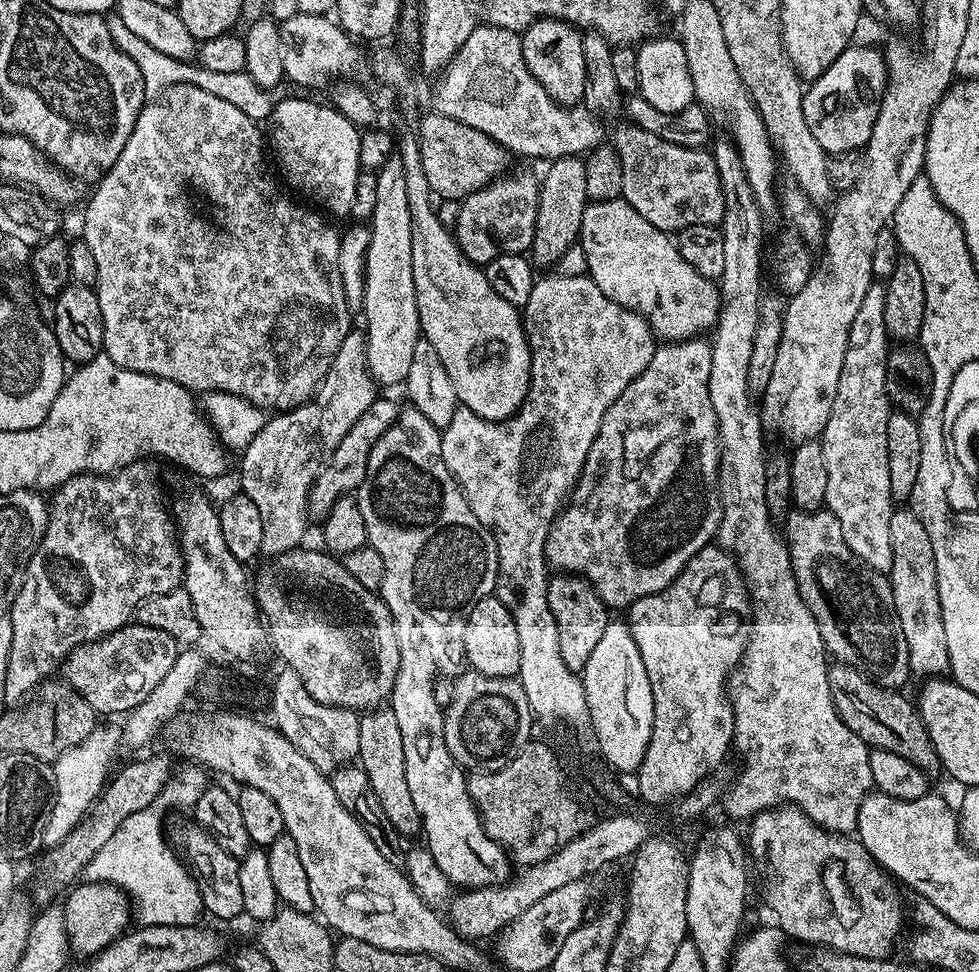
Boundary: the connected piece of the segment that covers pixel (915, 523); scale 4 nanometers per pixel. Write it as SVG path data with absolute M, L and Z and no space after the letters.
M900 506L893 511L890 518L890 550L892 551L892 570L890 579L892 582L892 593L894 594L894 606L898 618L902 622L902 635L906 637L906 650L908 651L908 666L913 677L940 678L948 672L950 666L950 650L946 650L946 626L942 626L942 606L938 602L938 574L936 573L936 559L934 558L934 546L930 542L930 534L926 532L926 526L922 526L922 518L914 514L911 507Z

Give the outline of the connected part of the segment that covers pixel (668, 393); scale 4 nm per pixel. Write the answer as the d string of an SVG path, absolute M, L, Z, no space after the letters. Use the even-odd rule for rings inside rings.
M693 338L664 342L657 347L655 354L650 358L650 366L618 394L614 406L606 410L602 418L602 426L598 426L598 434L594 438L594 446L586 454L584 468L580 472L580 481L572 489L570 499L560 509L559 516L550 526L550 534L546 538L544 556L548 559L549 569L560 574L583 576L596 588L596 593L609 609L627 609L628 605L638 602L638 598L646 598L650 594L658 594L680 576L690 558L698 554L698 550L709 547L717 539L722 522L722 498L720 497L720 435L718 422L714 414L714 406L710 406L710 358L712 346L707 339Z

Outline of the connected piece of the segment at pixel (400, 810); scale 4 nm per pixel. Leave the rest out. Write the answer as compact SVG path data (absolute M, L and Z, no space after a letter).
M391 706L373 708L360 716L358 726L359 767L366 770L370 778L370 787L378 794L386 818L395 826L402 837L419 837L422 832L418 806L414 806L414 797L410 794L410 785L406 782L406 753L402 750L402 729L398 727L398 718L394 718Z

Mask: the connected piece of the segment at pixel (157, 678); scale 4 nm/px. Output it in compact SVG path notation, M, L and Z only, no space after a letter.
M129 622L123 628L114 630L108 636L103 636L101 640L89 640L87 644L80 644L62 661L63 679L78 694L90 702L90 706L97 714L104 712L121 712L127 714L132 709L137 708L146 698L150 698L150 690L170 674L170 668L174 666L178 655L178 645L170 634L164 633L163 630L154 630L145 624Z

